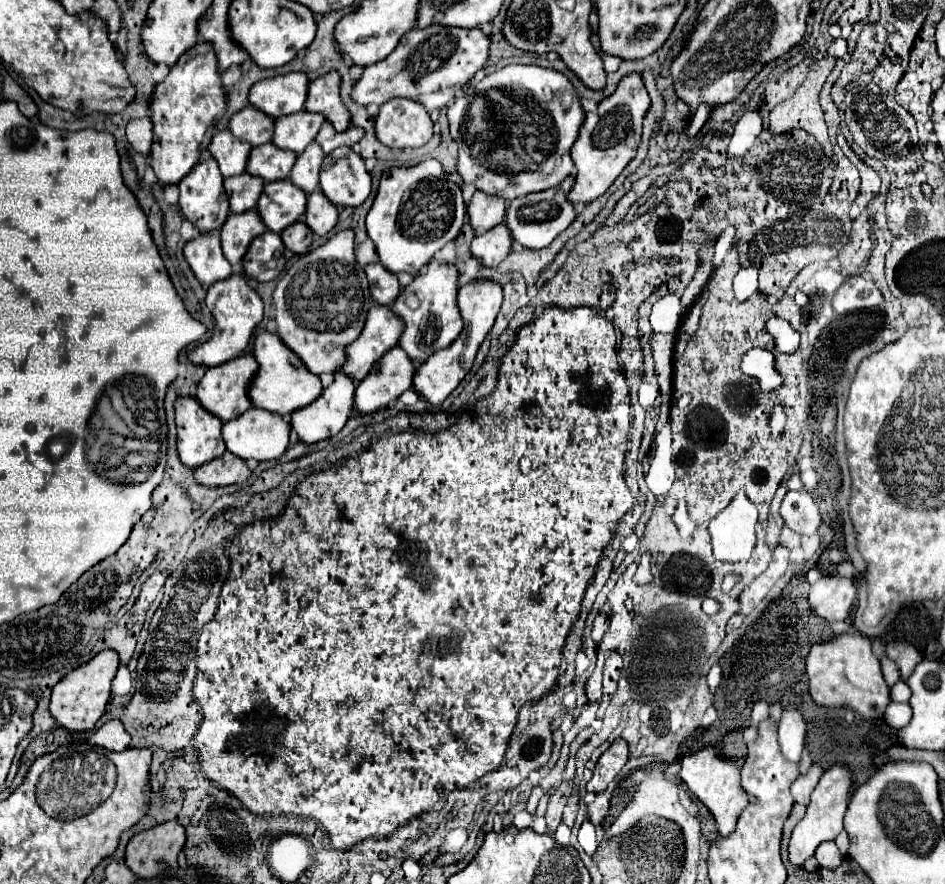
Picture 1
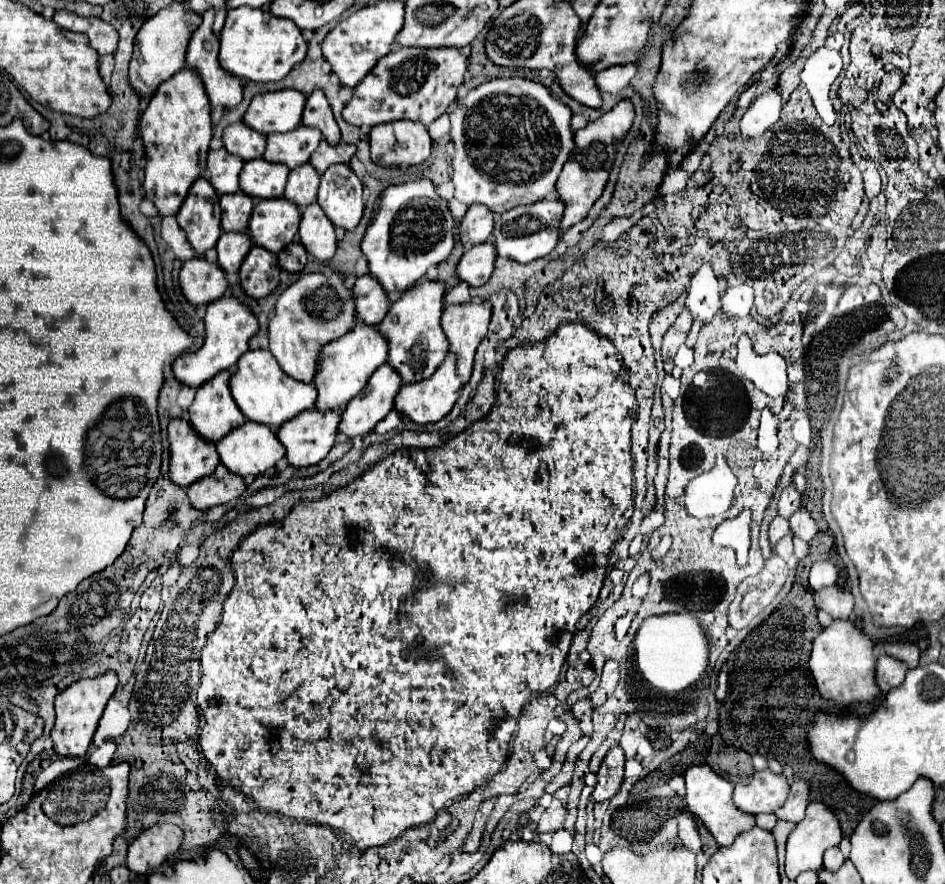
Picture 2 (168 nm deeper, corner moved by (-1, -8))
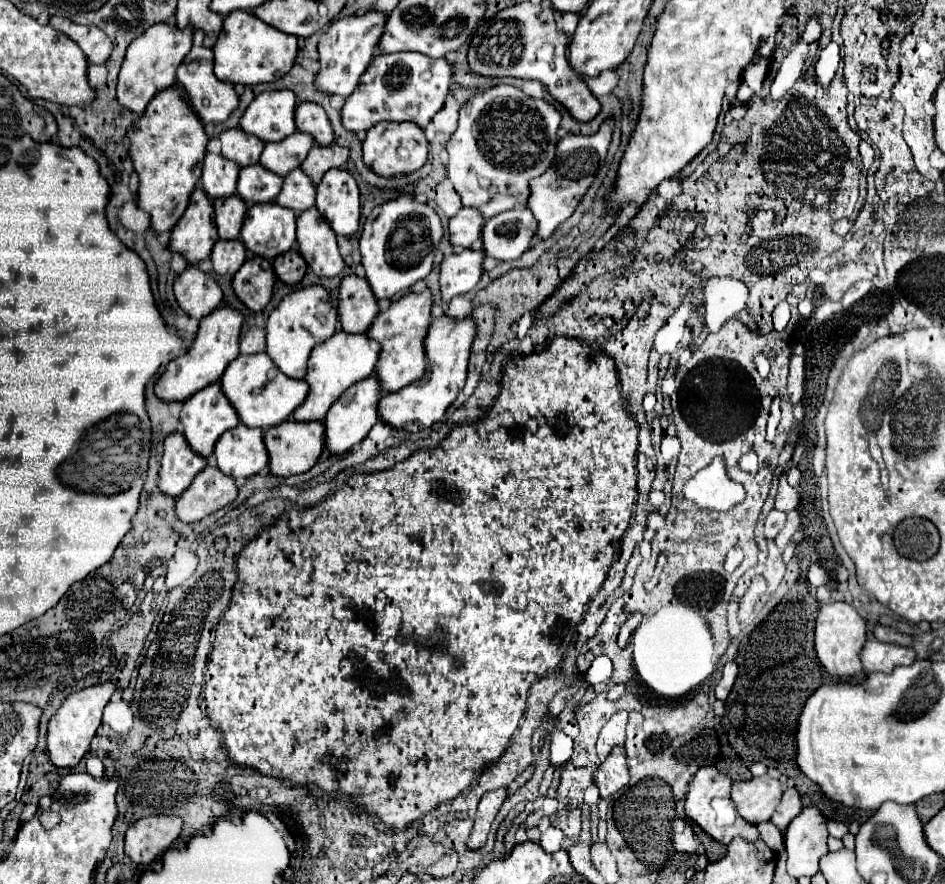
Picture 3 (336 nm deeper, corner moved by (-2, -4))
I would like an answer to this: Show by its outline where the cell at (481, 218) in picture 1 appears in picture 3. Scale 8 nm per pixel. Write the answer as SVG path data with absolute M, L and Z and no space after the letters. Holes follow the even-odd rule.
M462 208L454 218L450 218L450 242L460 248L470 248L486 224L486 218L476 208Z

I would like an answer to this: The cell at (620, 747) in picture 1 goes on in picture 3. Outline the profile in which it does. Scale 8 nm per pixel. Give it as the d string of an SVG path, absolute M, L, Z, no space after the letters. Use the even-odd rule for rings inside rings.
M622 746L612 748L610 756L594 772L594 782L600 790L600 798L608 798L610 794L618 792L630 782L630 774L626 766L626 752Z

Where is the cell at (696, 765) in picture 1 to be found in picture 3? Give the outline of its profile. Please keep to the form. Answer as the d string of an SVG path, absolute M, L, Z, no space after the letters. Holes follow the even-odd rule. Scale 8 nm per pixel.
M704 766L700 768L694 778L688 784L688 794L686 794L686 816L690 820L694 820L706 834L710 834L714 840L728 844L732 838L742 836L748 842L754 842L758 838L758 830L754 824L750 824L748 820L744 820L738 812L736 806L730 798L730 788L732 788L732 780L718 772L714 766Z

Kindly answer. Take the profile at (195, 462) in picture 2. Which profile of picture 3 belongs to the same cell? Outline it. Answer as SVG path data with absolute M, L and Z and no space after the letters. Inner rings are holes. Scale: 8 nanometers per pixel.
M172 432L164 440L158 486L168 496L180 496L204 466L206 460L188 446L186 438L180 432Z

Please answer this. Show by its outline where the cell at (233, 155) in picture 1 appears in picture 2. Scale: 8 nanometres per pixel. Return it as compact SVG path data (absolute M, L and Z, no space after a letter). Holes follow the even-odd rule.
M225 148L211 150L207 158L209 182L215 188L217 196L231 194L239 190L239 172L243 168L243 160L229 154Z

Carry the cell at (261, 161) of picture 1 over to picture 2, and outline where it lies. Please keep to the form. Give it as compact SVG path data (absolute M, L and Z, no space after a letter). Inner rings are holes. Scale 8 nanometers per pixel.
M263 158L245 162L239 174L239 186L253 198L281 198L287 184L287 166L275 166Z

